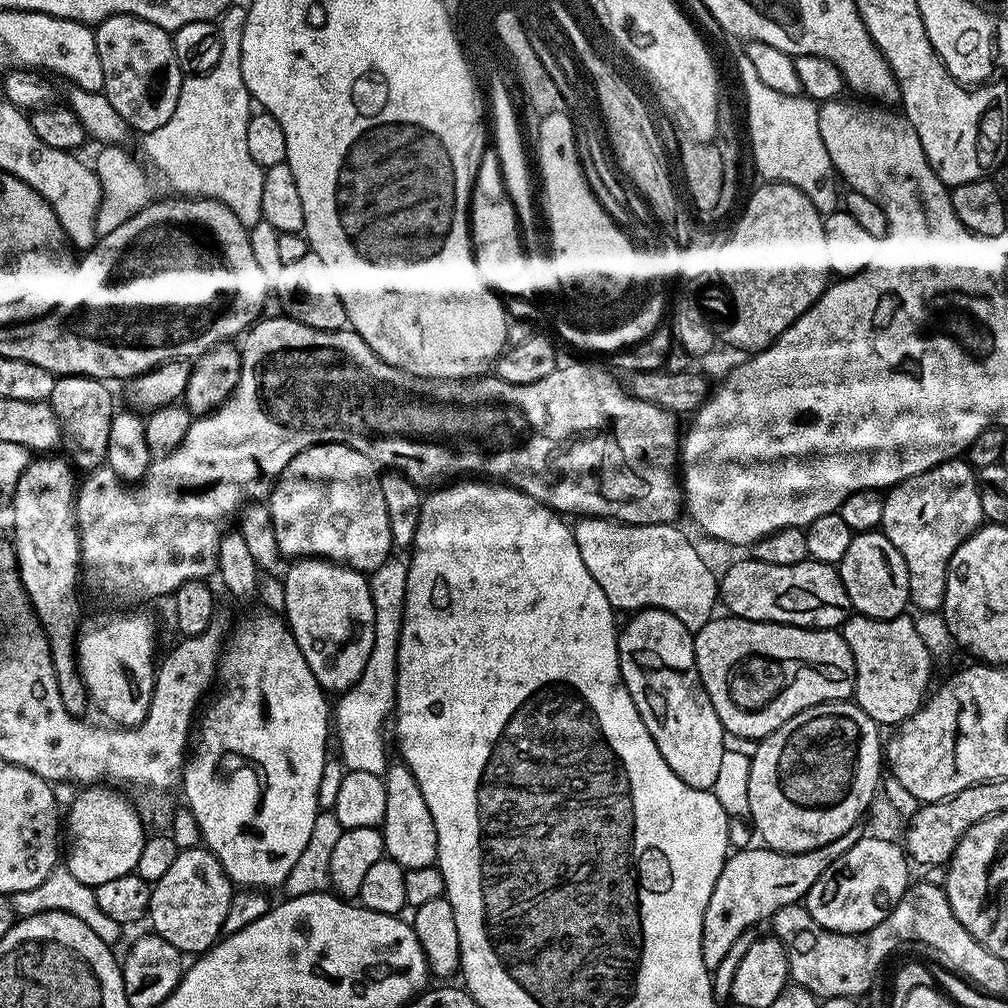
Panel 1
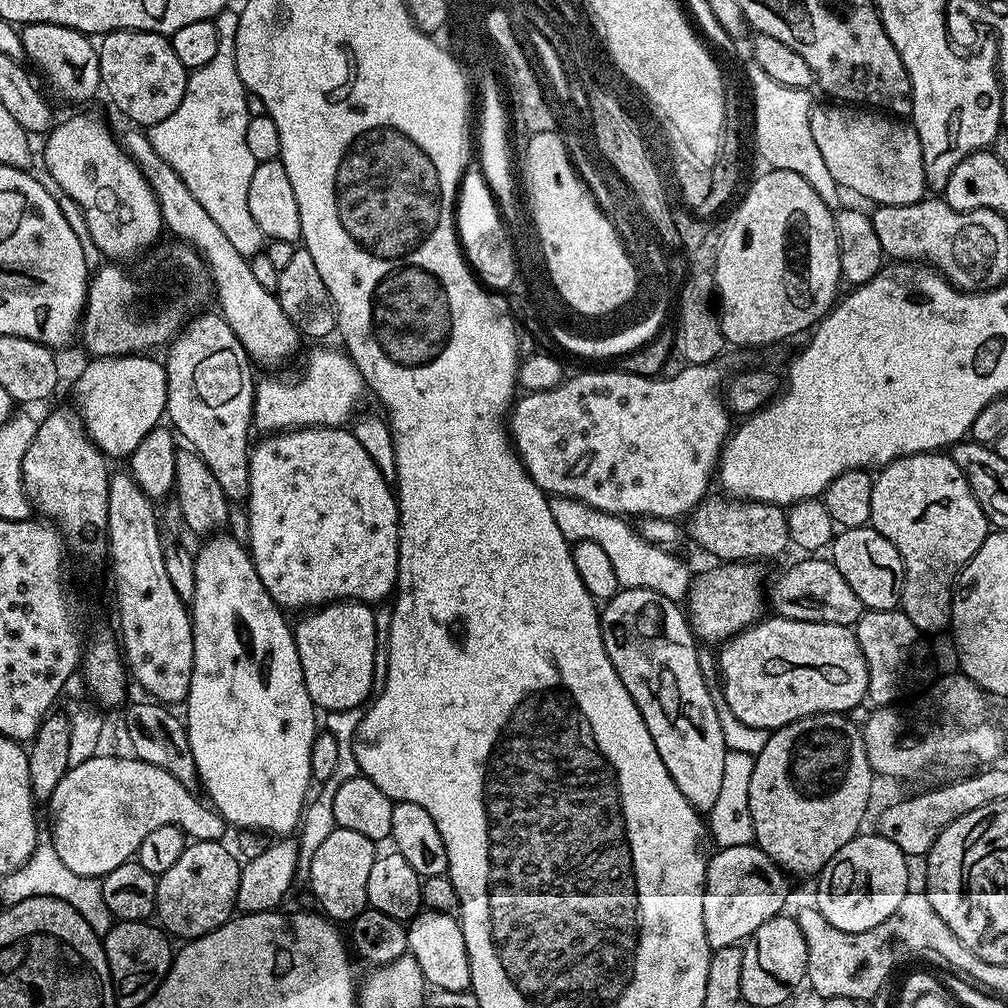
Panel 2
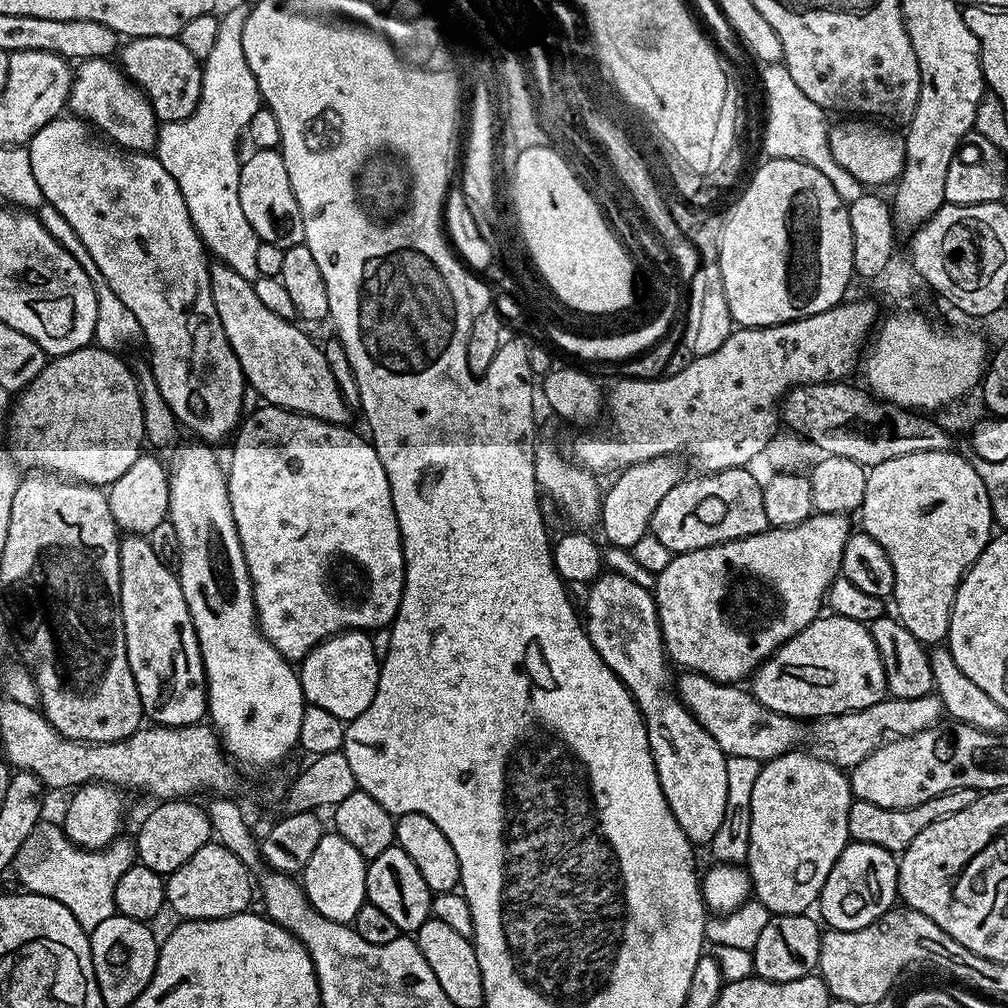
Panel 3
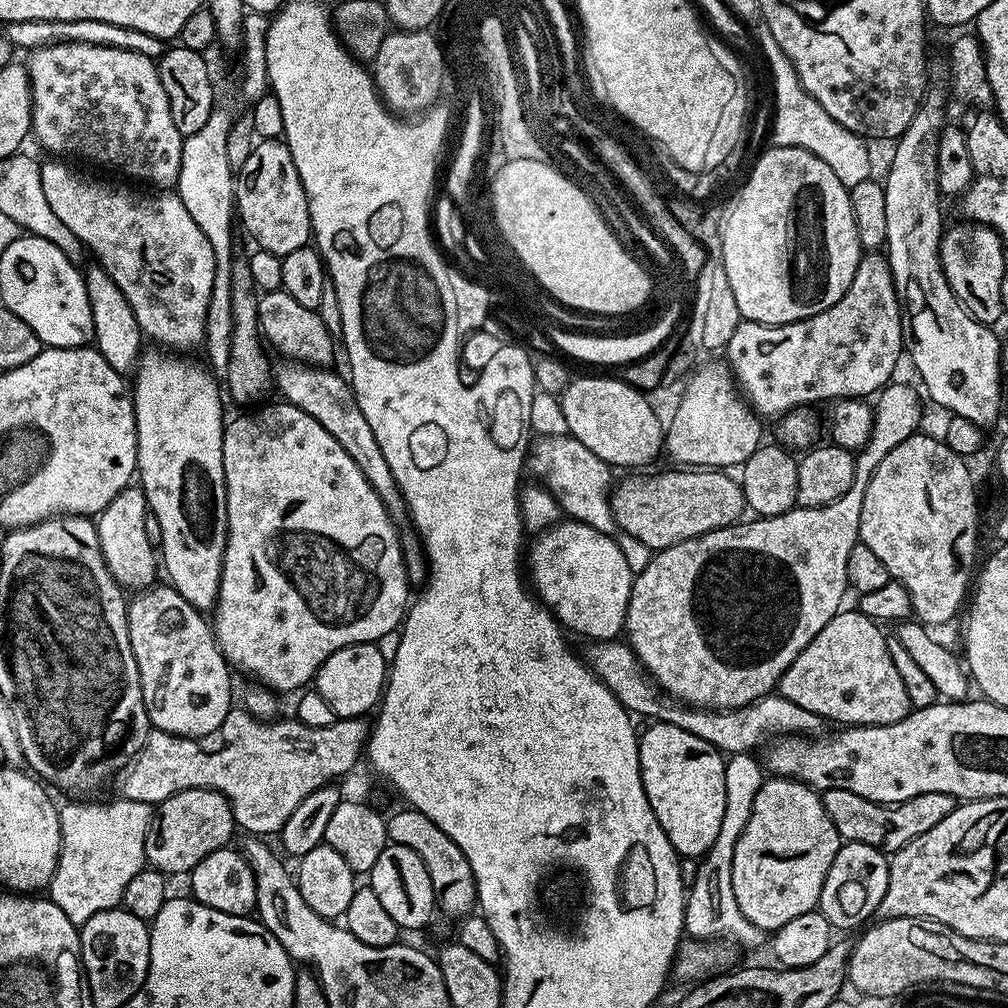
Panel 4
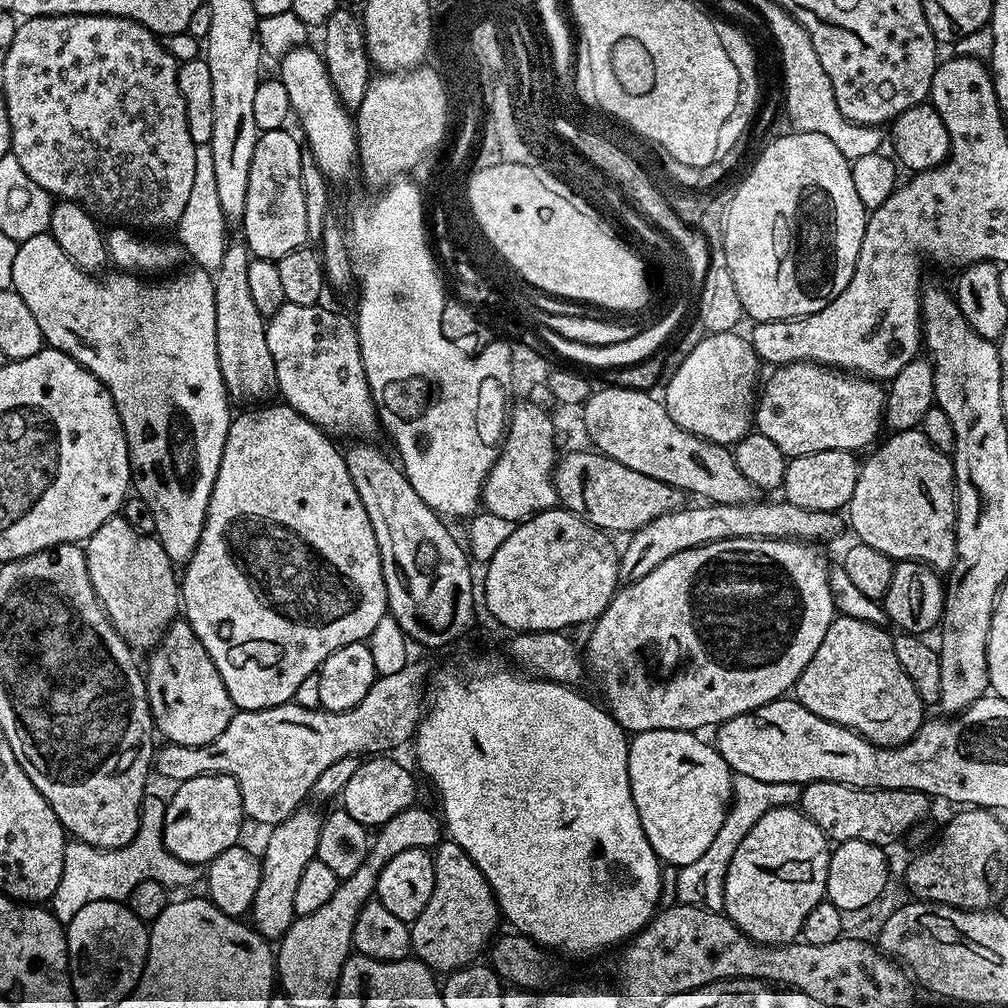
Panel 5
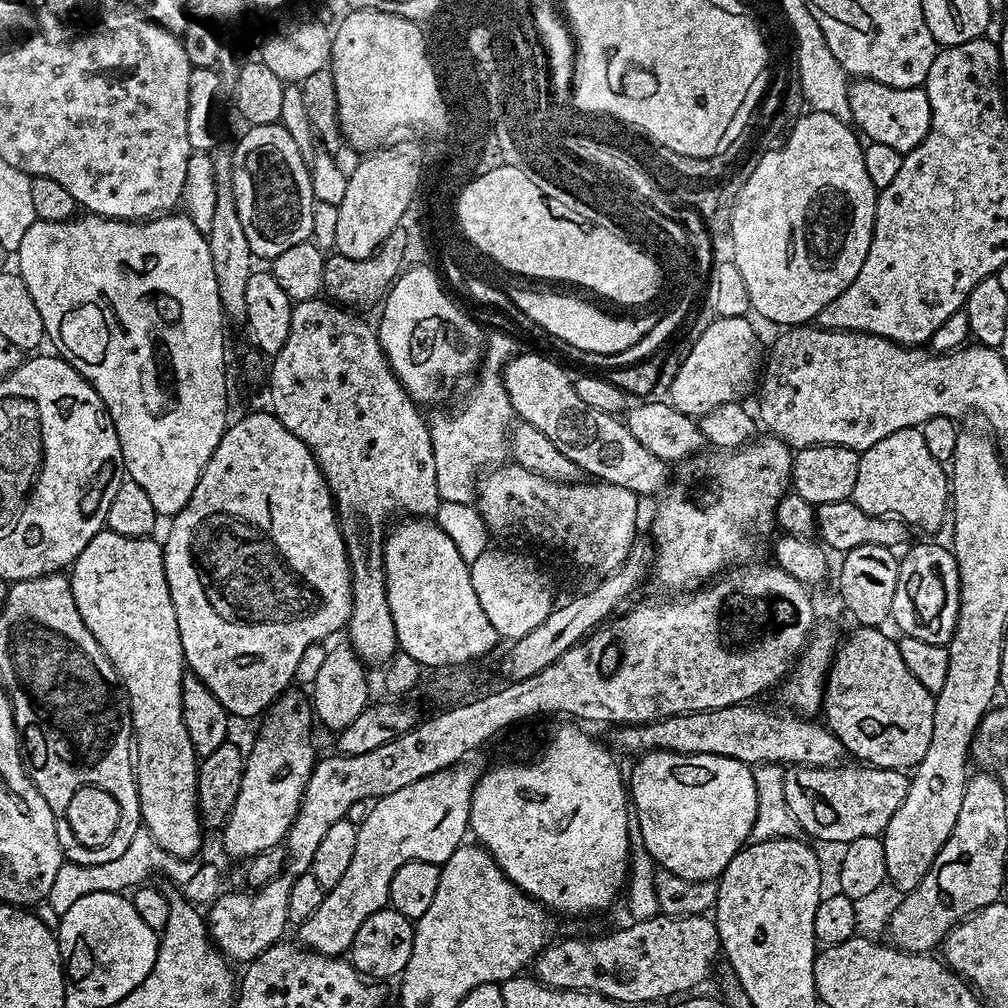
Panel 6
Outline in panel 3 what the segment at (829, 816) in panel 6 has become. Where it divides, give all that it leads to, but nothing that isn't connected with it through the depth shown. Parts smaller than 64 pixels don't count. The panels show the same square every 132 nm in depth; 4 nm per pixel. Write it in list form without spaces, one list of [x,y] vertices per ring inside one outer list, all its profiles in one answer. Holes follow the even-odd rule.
[[[959,788],[909,808],[883,808],[874,806],[874,802],[853,799],[848,818],[848,835],[855,843],[882,846],[887,852],[899,854],[906,850],[906,846],[910,846],[910,842],[914,842],[914,838],[918,838],[918,834],[922,834],[922,830],[926,830],[926,826],[950,814],[958,814],[958,810],[966,810],[966,806],[976,801],[977,795],[974,788]]]

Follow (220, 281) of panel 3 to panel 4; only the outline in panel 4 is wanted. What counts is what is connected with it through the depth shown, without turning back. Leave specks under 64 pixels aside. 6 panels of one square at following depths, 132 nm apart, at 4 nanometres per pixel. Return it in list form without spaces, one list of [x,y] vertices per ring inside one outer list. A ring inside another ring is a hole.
[[[284,362],[280,369],[275,369],[274,384],[278,392],[280,388],[281,394],[284,395],[281,397],[287,403],[298,406],[303,412],[310,414],[310,418],[326,426],[330,434],[334,434],[338,446],[342,446],[342,450],[346,450],[346,454],[354,458],[358,470],[366,474],[370,486],[374,486],[378,498],[382,498],[389,516],[393,521],[400,522],[400,519],[405,519],[406,516],[404,499],[400,487],[394,482],[394,474],[390,474],[386,457],[382,455],[382,446],[378,446],[378,438],[374,438],[374,430],[370,430],[370,425],[362,414],[362,406],[358,406],[351,383],[345,377],[343,380],[338,373],[328,371],[332,370],[324,366]]]

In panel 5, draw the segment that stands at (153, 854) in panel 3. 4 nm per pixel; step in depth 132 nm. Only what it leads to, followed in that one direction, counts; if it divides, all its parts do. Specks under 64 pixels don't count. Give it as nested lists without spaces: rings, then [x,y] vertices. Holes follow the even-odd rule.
[[[202,774],[198,778],[179,781],[175,785],[172,797],[167,797],[164,806],[164,844],[168,852],[174,854],[187,864],[207,866],[211,864],[222,850],[230,850],[241,843],[240,831],[246,825],[244,807],[242,806],[242,790],[238,790],[238,782],[226,774]]]

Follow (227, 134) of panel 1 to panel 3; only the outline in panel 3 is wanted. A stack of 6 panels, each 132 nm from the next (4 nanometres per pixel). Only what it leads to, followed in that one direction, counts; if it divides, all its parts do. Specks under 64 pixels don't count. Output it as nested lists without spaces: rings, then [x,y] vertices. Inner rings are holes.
[[[242,6],[242,8],[232,8],[229,10],[225,16],[221,15],[219,17],[220,25],[218,26],[218,38],[214,42],[214,50],[210,50],[210,54],[202,61],[202,67],[204,69],[204,73],[202,74],[202,94],[200,95],[200,101],[198,102],[198,106],[194,110],[194,114],[190,114],[190,118],[186,118],[185,120],[169,120],[167,122],[160,124],[160,136],[156,140],[155,151],[160,154],[165,154],[164,152],[176,152],[176,164],[174,163],[174,175],[176,181],[178,182],[178,186],[182,190],[182,198],[186,198],[186,206],[188,207],[188,213],[190,214],[190,218],[192,219],[192,225],[196,227],[196,233],[200,235],[201,240],[204,241],[204,247],[207,249],[209,253],[219,263],[225,264],[226,266],[230,266],[230,270],[234,270],[234,274],[240,274],[242,278],[246,278],[247,280],[251,280],[255,282],[256,279],[260,277],[258,274],[258,246],[261,244],[260,239],[258,238],[258,234],[254,234],[254,226],[250,226],[250,222],[246,222],[246,214],[242,214],[242,198],[238,198],[238,186],[240,185],[240,165],[242,163],[242,152],[239,152],[240,148],[240,140],[242,144],[242,137],[245,135],[246,129],[248,127],[248,123],[250,122],[250,118],[254,118],[254,114],[257,112],[259,108],[262,107],[262,97],[260,95],[260,87],[258,86],[258,82],[254,78],[254,70],[250,70],[250,62],[246,62],[246,54],[242,54],[242,26],[246,26],[246,18],[248,17],[248,8]]]

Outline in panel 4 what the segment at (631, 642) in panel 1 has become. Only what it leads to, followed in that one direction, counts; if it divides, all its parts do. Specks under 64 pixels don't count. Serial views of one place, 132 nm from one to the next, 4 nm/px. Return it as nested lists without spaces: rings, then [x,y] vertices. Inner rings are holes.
[[[564,518],[533,540],[526,552],[526,572],[540,603],[565,629],[573,628],[589,641],[617,639],[624,631],[634,574],[615,539]],[[652,722],[649,725],[645,732],[643,729],[639,733],[638,739],[640,777],[646,790],[646,798],[650,802],[650,810],[654,810],[654,818],[658,818],[662,830],[666,830],[666,838],[670,838],[670,846],[674,846],[677,856],[703,858],[710,850],[710,846],[714,846],[714,838],[718,838],[718,829],[722,827],[722,814],[726,814],[725,757],[702,738],[678,726],[659,722]]]

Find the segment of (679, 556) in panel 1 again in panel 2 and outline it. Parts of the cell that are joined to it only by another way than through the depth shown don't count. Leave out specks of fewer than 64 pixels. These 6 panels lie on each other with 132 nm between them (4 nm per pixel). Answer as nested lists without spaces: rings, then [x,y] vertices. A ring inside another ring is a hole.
[[[565,496],[551,497],[549,504],[558,530],[569,543],[592,541],[600,544],[612,561],[621,587],[653,589],[677,602],[687,595],[692,581],[692,573],[690,574],[687,564],[670,553],[669,549],[648,542],[633,525],[628,526],[629,523],[623,517],[611,515]]]

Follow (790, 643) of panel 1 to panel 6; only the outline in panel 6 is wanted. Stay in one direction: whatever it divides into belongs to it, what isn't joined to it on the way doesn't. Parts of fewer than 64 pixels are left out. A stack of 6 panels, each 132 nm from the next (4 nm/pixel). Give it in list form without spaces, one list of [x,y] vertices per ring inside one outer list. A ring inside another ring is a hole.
[[[856,626],[853,629],[845,640],[843,637],[832,658],[824,691],[823,719],[840,739],[849,757],[874,768],[915,769],[922,758],[926,758],[926,750],[930,750],[930,734],[934,734],[935,695],[928,692],[926,686],[910,674],[910,670],[906,670],[906,662],[902,662],[902,654],[893,637],[888,637],[880,628]]]

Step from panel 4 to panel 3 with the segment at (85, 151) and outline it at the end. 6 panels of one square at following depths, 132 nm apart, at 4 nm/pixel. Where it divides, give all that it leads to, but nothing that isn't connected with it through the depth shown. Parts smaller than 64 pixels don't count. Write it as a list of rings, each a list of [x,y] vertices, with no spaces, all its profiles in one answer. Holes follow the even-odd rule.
[[[111,59],[81,60],[75,65],[72,77],[72,89],[68,95],[67,111],[71,115],[87,122],[97,133],[103,134],[111,143],[126,152],[151,153],[160,136],[160,124],[146,94],[124,73],[119,63]]]

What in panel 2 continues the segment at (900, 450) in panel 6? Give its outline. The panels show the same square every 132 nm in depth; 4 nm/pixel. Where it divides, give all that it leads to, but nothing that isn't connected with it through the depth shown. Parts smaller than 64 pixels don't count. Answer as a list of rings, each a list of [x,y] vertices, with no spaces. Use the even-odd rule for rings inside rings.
[[[919,452],[903,456],[885,464],[875,473],[872,481],[874,494],[870,494],[870,524],[898,550],[904,563],[904,589],[899,607],[914,622],[922,634],[940,634],[949,627],[952,619],[952,593],[958,573],[978,554],[978,546],[988,537],[990,525],[978,498],[970,490],[970,482],[958,470],[951,455],[940,452]]]

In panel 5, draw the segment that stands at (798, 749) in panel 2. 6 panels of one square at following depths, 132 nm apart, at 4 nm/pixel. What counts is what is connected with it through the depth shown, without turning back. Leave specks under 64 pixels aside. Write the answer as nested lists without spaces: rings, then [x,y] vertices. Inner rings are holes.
[[[799,807],[767,812],[730,858],[724,879],[723,915],[758,944],[793,943],[804,931],[806,914],[825,899],[829,855],[828,837]]]

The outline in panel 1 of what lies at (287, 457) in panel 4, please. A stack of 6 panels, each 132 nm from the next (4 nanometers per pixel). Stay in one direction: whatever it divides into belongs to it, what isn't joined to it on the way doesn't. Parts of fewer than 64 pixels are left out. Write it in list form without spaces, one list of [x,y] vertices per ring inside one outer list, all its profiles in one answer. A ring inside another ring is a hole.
[[[312,444],[290,458],[266,503],[274,522],[281,557],[334,560],[371,574],[393,555],[390,518],[386,515],[386,502],[382,499],[380,472],[366,454],[358,454],[358,450],[348,444]]]

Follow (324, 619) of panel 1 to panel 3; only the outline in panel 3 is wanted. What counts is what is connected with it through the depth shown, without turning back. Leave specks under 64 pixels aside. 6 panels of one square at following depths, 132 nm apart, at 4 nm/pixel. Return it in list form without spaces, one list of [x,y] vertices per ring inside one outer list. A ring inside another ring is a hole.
[[[349,630],[329,636],[311,648],[299,665],[298,675],[305,701],[322,706],[322,710],[328,710],[343,722],[358,718],[358,714],[374,702],[381,663],[375,657],[372,637],[367,631]]]

